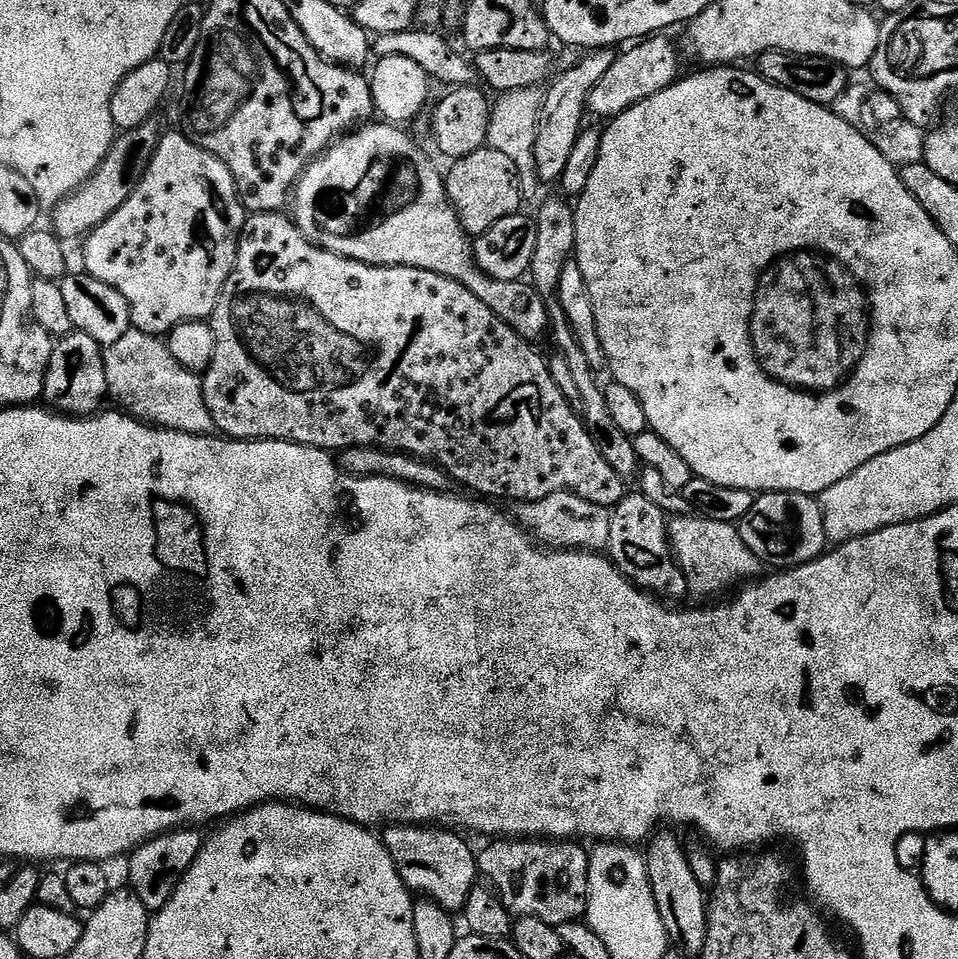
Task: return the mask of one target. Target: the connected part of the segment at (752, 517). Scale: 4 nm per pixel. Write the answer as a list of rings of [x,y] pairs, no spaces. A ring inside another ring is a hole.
[[[765,492],[757,495],[750,514],[738,525],[742,542],[760,560],[761,565],[772,570],[791,570],[814,562],[829,547],[826,526],[822,522],[822,510],[817,497],[797,492]]]

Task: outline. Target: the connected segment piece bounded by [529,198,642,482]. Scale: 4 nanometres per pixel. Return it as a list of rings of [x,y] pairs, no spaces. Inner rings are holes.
[[[552,198],[544,201],[538,214],[535,213],[538,237],[534,258],[529,268],[530,280],[540,296],[546,299],[550,334],[554,336],[559,355],[564,356],[566,366],[570,366],[570,374],[574,377],[574,383],[578,385],[578,394],[582,394],[582,406],[584,407],[582,419],[588,428],[590,438],[594,442],[594,446],[598,446],[598,454],[602,454],[602,458],[606,458],[606,466],[610,466],[610,470],[614,470],[614,474],[618,474],[625,482],[628,482],[631,481],[631,476],[633,479],[642,467],[638,454],[634,454],[634,442],[631,436],[626,435],[615,424],[610,409],[606,406],[601,381],[596,381],[599,380],[597,373],[593,372],[590,362],[586,362],[586,354],[582,354],[582,346],[578,346],[577,338],[566,318],[566,312],[562,310],[559,297],[556,297],[559,293],[561,272],[575,251],[577,236],[575,209],[569,201],[559,199]]]

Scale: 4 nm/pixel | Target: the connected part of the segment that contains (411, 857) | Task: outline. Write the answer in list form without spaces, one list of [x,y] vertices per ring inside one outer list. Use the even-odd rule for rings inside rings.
[[[394,824],[385,827],[382,839],[390,858],[394,858],[394,866],[402,878],[402,882],[408,891],[419,894],[442,906],[447,912],[456,914],[463,909],[470,890],[478,882],[478,856],[472,848],[463,840],[461,833],[456,830],[445,830],[440,826],[421,826],[418,824]]]

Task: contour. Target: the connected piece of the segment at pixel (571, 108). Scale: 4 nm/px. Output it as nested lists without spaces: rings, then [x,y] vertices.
[[[598,48],[589,51],[573,68],[568,68],[556,81],[547,85],[540,105],[540,122],[536,130],[534,142],[534,166],[538,170],[541,185],[555,185],[562,178],[562,170],[566,170],[566,162],[570,162],[570,154],[574,150],[574,142],[578,142],[581,132],[586,127],[586,105],[588,95],[602,82],[606,70],[614,66],[617,53],[610,48]]]

